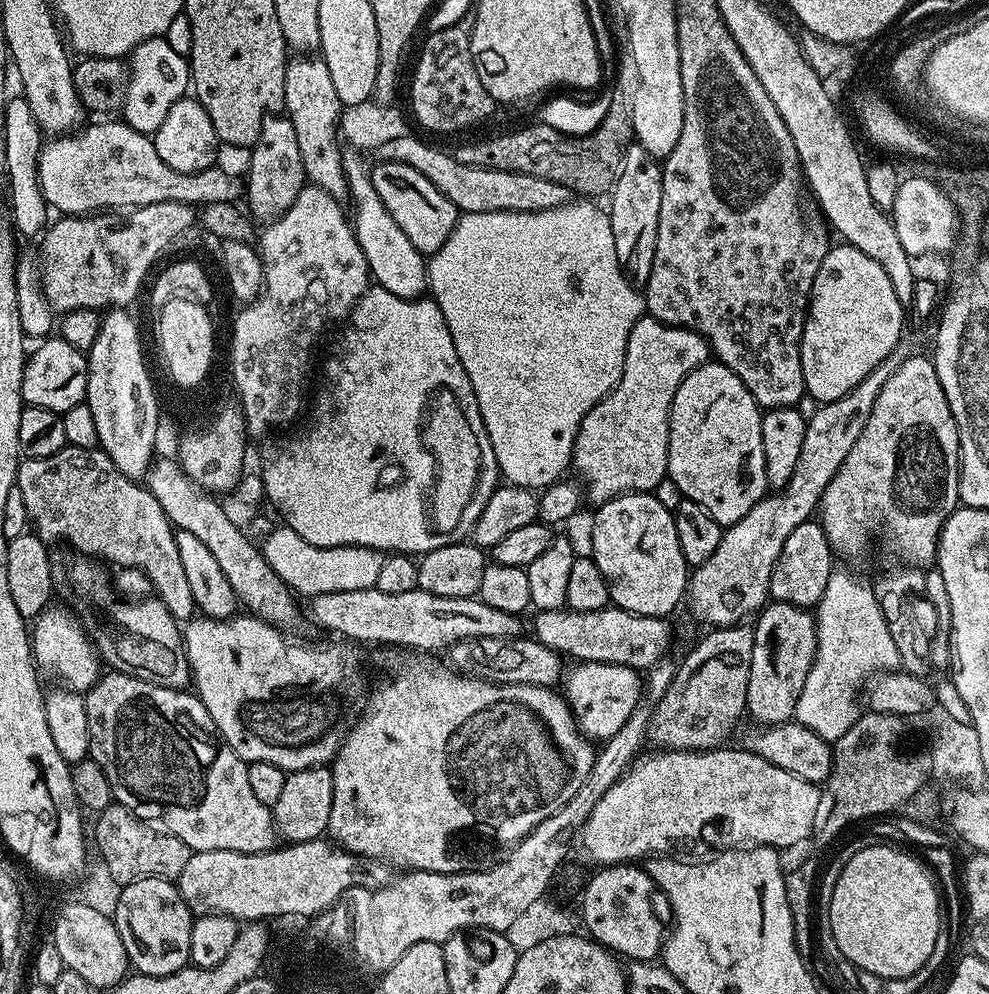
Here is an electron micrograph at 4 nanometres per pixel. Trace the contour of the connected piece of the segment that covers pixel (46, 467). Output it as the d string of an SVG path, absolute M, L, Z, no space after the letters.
M65 446L52 456L30 456L21 459L15 488L22 490L22 499L26 501L26 514L41 540L67 542L82 555L99 558L109 565L116 564L117 569L142 570L146 574L151 591L163 602L166 610L170 610L176 621L187 622L197 615L194 594L190 594L190 585L178 555L178 542L172 521L168 519L152 491L143 483L126 478L126 474L122 474L118 466L110 462L103 448Z

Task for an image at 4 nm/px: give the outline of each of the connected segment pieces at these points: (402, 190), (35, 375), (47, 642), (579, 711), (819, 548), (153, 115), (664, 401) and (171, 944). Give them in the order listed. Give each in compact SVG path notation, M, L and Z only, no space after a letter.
M380 162L375 166L377 168L371 169L374 190L378 190L382 206L390 210L390 218L394 218L394 222L402 226L402 234L406 234L406 238L414 242L419 252L437 252L446 242L446 238L450 238L458 219L458 210L452 205L450 198L446 198L446 194L442 194L442 190L438 190L438 186L430 182L430 178L418 174L418 170L410 166L387 162Z
M44 338L24 361L22 398L29 408L45 408L63 414L70 406L85 403L88 385L88 357L70 342L59 338Z
M56 607L45 608L34 621L30 632L32 658L41 673L49 672L68 691L83 694L94 687L102 675L100 653L96 651L91 639L86 638L73 613L67 607Z
M589 660L576 662L567 669L563 677L562 695L576 719L576 727L593 741L605 742L622 729L638 706L642 695L642 676L630 666Z
M815 519L802 522L802 526L797 526L790 533L790 538L786 538L786 546L782 546L782 554L778 554L778 562L774 566L768 587L769 597L777 604L815 609L834 571L832 560L834 561L834 553L823 526Z
M155 36L134 49L127 61L128 85L122 109L123 123L145 134L155 134L170 114L174 102L185 99L190 92L190 64L182 54L170 47L163 36Z
M647 314L641 316L634 330L630 330L622 374L616 386L597 402L594 410L586 414L586 418L582 418L576 435L571 467L580 471L579 479L586 485L587 503L589 500L592 506L599 506L608 500L613 500L616 496L627 496L629 492L651 493L658 486L658 482L666 479L670 410L674 402L674 394L678 394L678 386L682 386L684 379L694 369L709 363L709 360L709 346L694 329L663 324Z
M142 878L119 889L114 919L126 946L128 963L142 976L169 976L190 964L190 930L194 913L173 881Z

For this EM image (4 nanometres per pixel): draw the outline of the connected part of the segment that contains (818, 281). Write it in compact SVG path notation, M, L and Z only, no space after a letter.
M843 242L837 245L837 248L836 245L829 247L826 258L822 258L822 266L818 266L800 339L804 391L820 404L828 404L854 390L854 386L858 386L858 382L874 370L874 366L896 349L902 342L903 336L900 335L904 332L904 312L906 316L905 305L894 294L894 286L890 286L886 270L854 245Z

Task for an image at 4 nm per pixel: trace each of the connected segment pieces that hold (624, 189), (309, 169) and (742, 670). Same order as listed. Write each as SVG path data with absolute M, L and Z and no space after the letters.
M638 142L632 143L626 150L624 165L610 193L612 205L606 208L614 230L614 250L618 250L620 269L634 286L643 286L650 278L654 246L658 242L658 210L662 206L663 177L661 161L651 156Z
M296 54L286 66L284 106L288 120L298 137L298 150L302 153L302 166L307 183L313 188L326 190L335 200L348 196L348 183L342 167L342 151L336 145L342 105L330 79L330 66L316 54Z
M713 627L705 631L708 633L685 654L684 661L675 665L673 681L650 718L647 739L656 743L657 749L707 752L721 747L727 741L724 739L731 734L740 715L743 717L748 707L746 690L750 682L750 658L754 654L754 638L752 628L744 627Z

